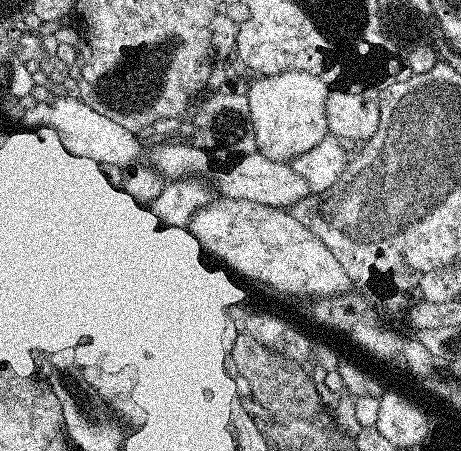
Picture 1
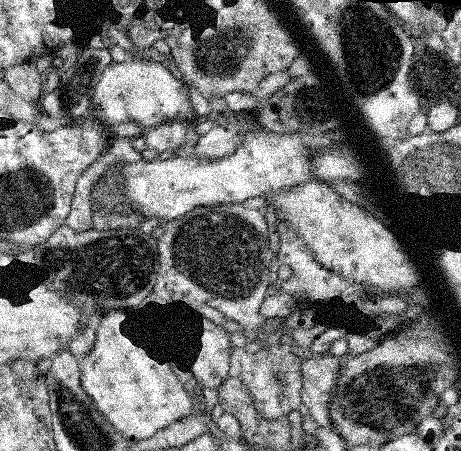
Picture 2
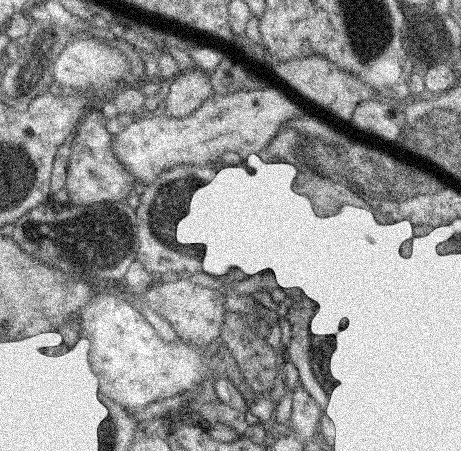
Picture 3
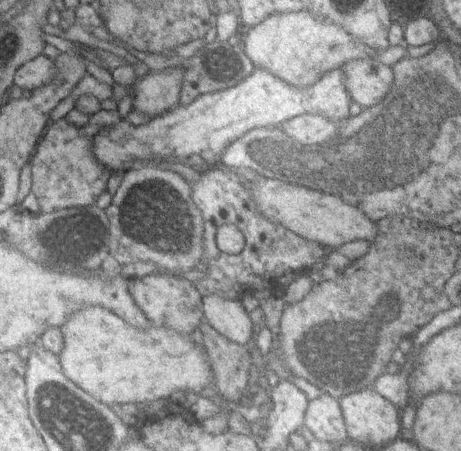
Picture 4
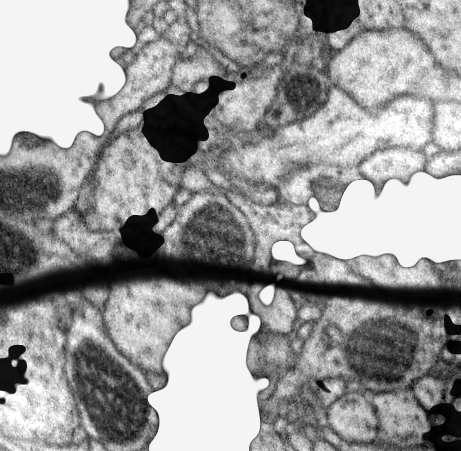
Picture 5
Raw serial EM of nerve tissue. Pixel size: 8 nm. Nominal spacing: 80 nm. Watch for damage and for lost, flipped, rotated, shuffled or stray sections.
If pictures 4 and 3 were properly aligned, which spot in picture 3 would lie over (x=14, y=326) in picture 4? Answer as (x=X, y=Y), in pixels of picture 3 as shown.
(x=35, y=325)

